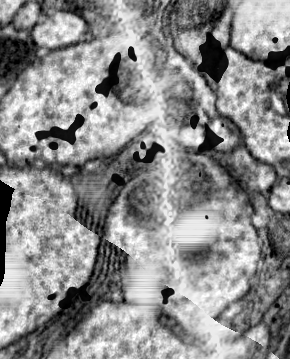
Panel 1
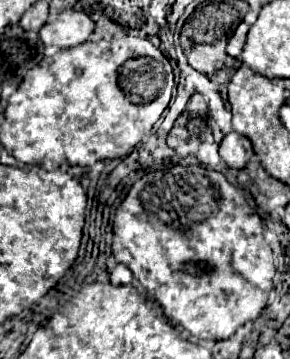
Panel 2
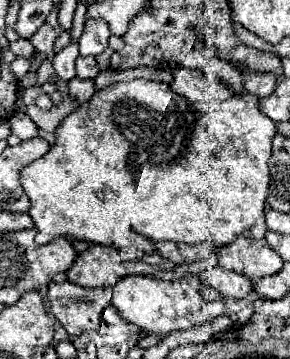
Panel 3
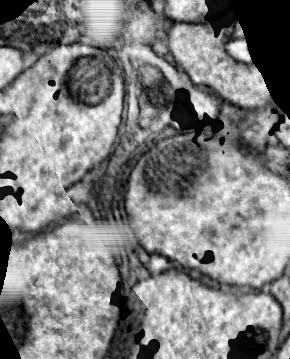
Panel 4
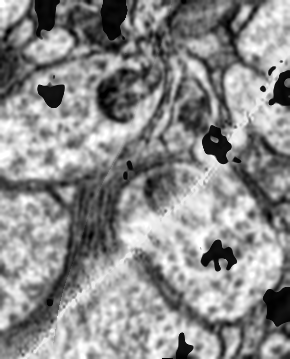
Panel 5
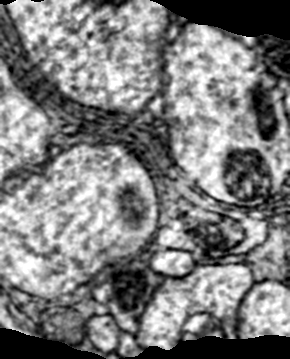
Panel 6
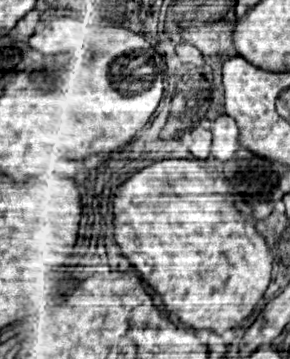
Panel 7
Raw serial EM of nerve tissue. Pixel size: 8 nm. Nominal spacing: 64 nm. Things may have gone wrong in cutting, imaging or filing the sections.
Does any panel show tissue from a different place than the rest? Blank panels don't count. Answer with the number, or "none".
3

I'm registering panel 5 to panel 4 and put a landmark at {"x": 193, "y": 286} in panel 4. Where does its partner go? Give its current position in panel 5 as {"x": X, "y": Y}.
{"x": 154, "y": 292}

